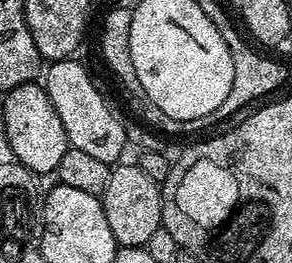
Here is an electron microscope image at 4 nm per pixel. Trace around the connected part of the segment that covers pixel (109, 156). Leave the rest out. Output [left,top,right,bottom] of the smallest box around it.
[45,58,129,165]

